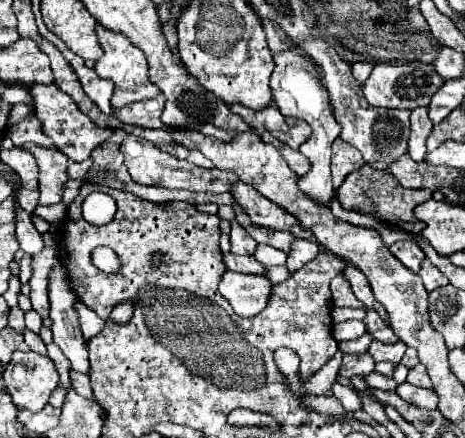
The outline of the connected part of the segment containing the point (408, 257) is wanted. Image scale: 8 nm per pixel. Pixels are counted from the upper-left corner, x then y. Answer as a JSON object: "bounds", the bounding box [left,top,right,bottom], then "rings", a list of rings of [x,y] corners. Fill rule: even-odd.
{"bounds":[389,241,425,273],"rings":[[[399,241],[399,243],[393,243],[393,245],[389,247],[389,251],[391,251],[409,271],[413,271],[413,273],[419,271],[421,261],[425,259],[421,247],[419,247],[417,243],[413,243],[413,241]]]}

